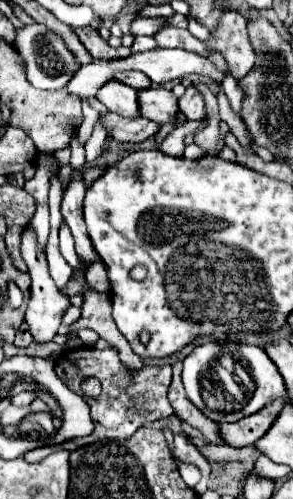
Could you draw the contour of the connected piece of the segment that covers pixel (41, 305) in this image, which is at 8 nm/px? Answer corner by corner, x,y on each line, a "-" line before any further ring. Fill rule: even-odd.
32,223
28,227
24,227
22,231
22,243
20,243
20,251
22,257
28,265
28,275
32,279
30,285
30,299
28,299
28,309
26,309
26,323
30,327
30,333
34,337
34,341
44,343
44,341
52,341
52,337
56,335
58,327
60,327
60,319
66,313
66,309
72,305
68,295
62,295
60,289
54,285
50,273
48,273
48,261
46,261
46,253
38,247
38,239
36,233
32,229

